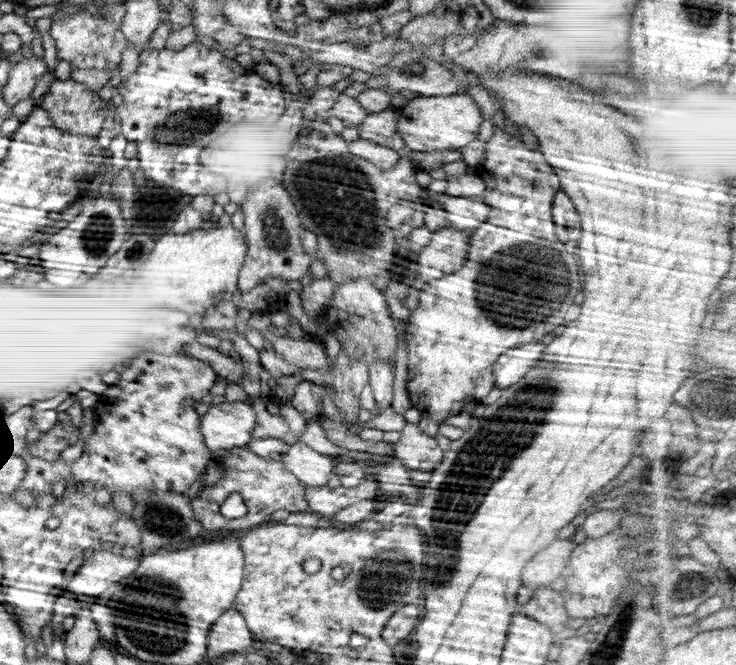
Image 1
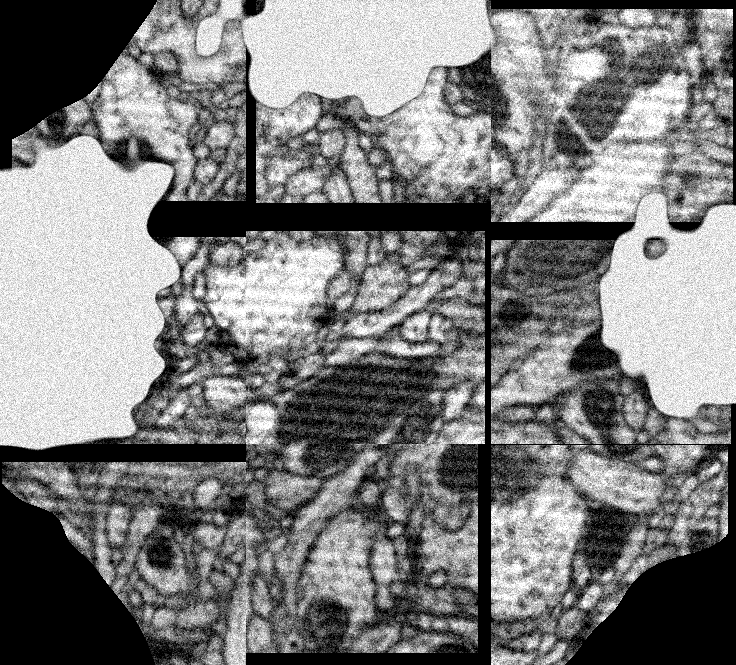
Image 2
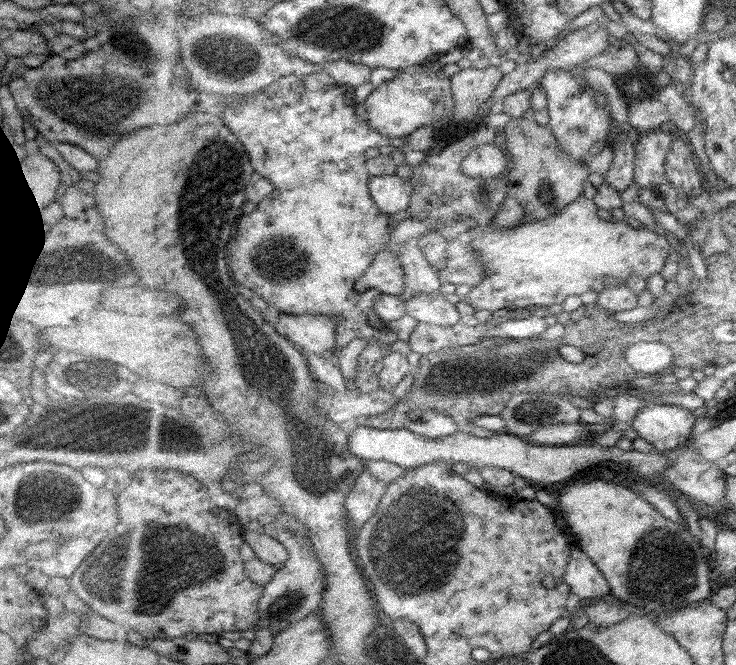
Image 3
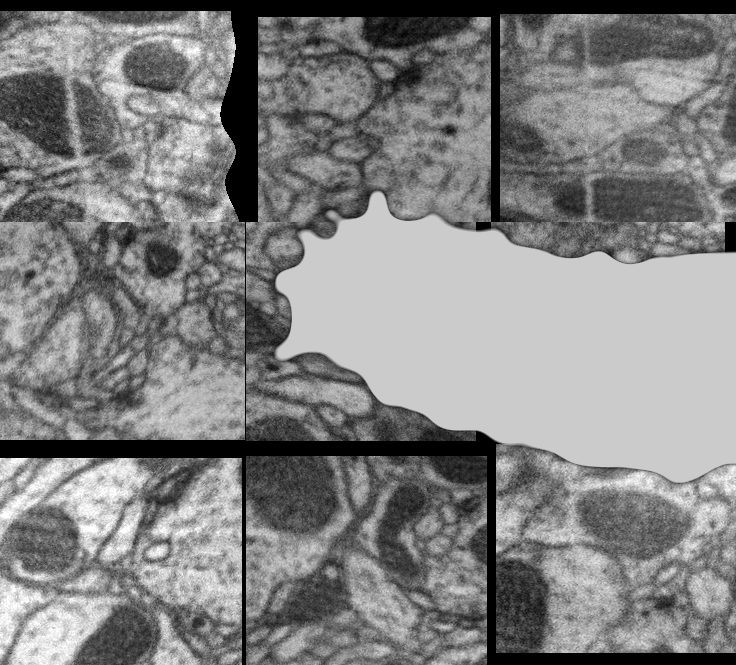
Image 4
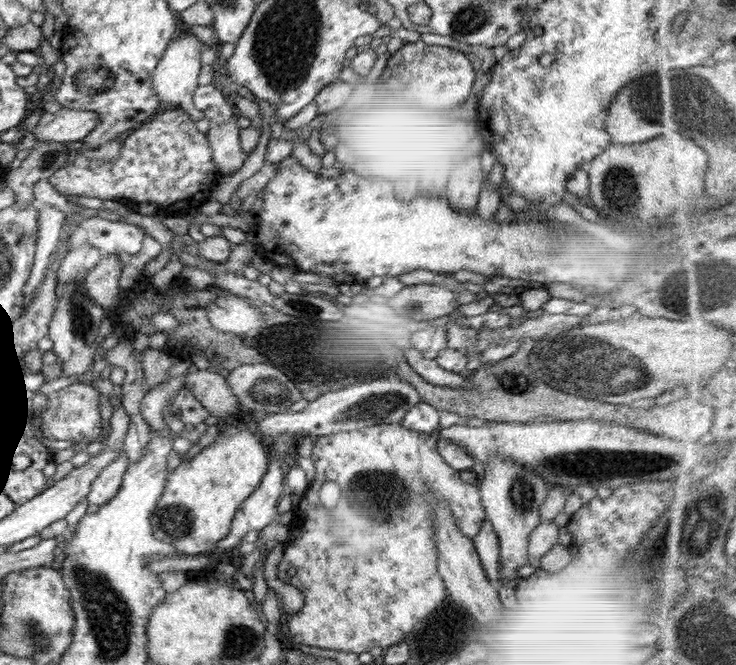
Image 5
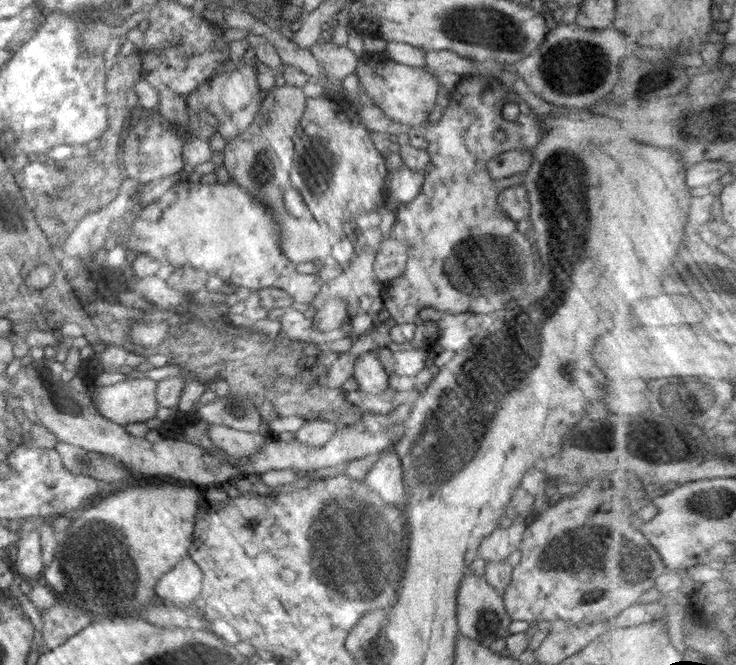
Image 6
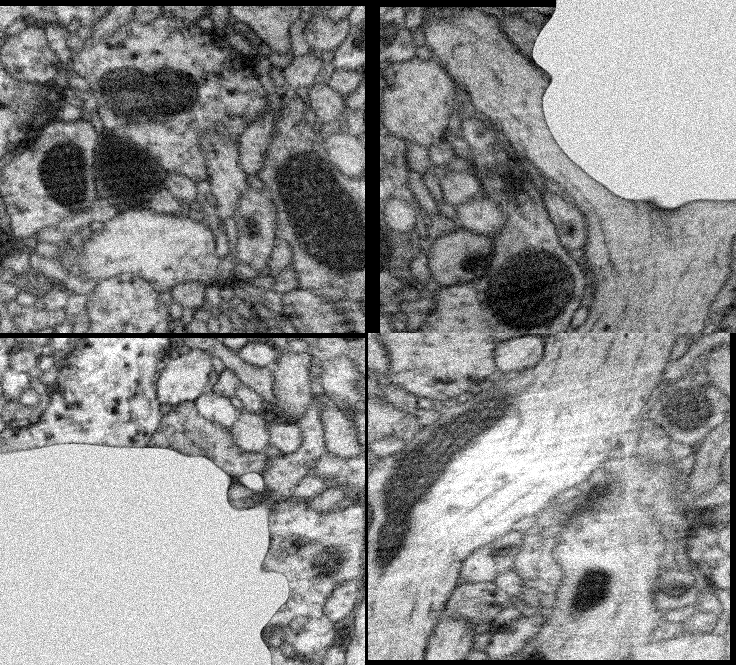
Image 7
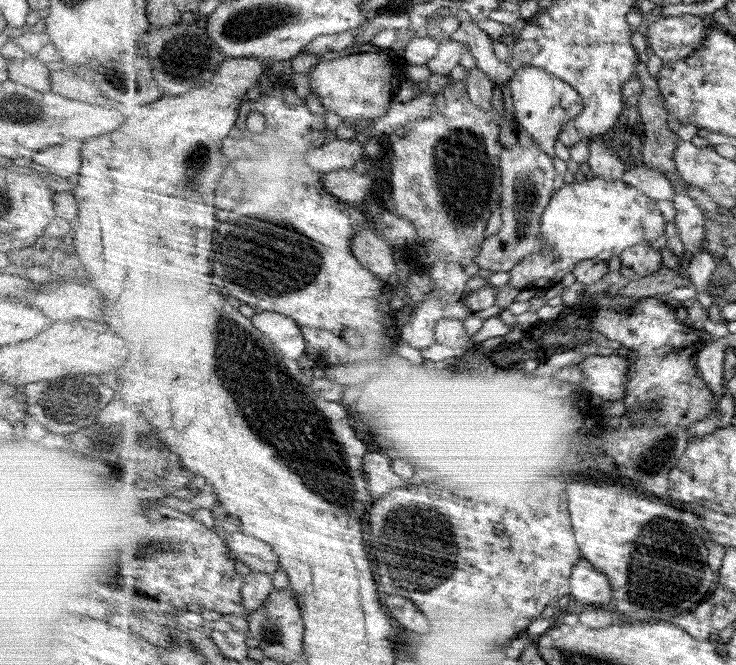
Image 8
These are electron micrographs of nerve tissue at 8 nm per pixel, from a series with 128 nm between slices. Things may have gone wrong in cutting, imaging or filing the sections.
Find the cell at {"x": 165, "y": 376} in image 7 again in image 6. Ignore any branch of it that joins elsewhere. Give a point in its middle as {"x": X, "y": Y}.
{"x": 133, "y": 400}

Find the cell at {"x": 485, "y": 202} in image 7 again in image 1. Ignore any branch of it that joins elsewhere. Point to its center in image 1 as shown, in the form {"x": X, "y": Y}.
{"x": 466, "y": 213}

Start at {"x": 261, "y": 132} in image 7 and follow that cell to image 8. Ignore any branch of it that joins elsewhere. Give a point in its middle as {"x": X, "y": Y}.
{"x": 478, "y": 42}

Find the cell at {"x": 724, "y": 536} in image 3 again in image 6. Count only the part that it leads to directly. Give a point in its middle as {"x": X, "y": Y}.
{"x": 28, "y": 565}

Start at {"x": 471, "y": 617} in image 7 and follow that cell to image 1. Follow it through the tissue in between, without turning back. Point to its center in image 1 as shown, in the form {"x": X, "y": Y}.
{"x": 546, "y": 607}

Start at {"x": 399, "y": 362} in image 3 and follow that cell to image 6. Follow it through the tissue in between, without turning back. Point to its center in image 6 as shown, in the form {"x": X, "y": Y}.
{"x": 373, "y": 378}

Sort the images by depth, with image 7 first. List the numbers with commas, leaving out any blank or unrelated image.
7, 1, 8, 6, 3, 4, 2, 5

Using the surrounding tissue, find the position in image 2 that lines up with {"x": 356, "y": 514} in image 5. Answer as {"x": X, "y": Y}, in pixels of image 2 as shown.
{"x": 459, "y": 490}

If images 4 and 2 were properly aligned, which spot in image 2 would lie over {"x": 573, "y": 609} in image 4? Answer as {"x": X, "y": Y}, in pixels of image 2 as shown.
{"x": 525, "y": 71}

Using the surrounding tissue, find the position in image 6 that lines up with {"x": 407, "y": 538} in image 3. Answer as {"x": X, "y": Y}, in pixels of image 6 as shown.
{"x": 362, "y": 534}

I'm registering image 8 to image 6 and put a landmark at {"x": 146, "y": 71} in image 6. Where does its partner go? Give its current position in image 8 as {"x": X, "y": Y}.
{"x": 617, "y": 65}

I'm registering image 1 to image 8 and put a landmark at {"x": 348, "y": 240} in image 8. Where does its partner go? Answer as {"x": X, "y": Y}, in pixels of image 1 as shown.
{"x": 450, "y": 256}

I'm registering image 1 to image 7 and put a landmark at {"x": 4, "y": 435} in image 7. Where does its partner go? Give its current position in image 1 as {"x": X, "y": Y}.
{"x": 47, "y": 462}

